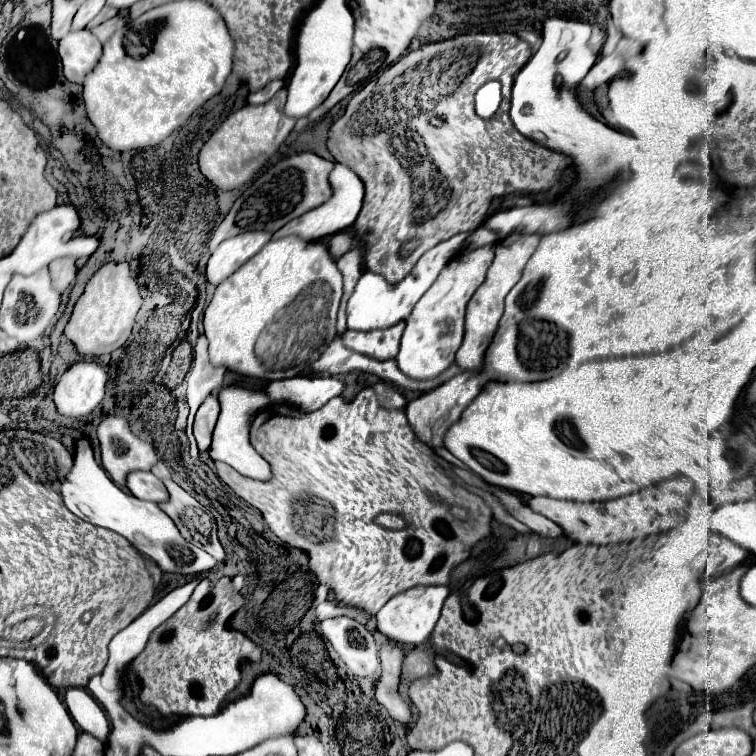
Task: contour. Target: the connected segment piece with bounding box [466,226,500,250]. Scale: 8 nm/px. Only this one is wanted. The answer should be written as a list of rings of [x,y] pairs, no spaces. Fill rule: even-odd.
[[[480,226],[470,238],[468,238],[468,250],[470,248],[478,248],[478,246],[486,246],[486,244],[496,244],[500,240],[500,236],[496,232],[492,232],[490,228],[486,226]]]

